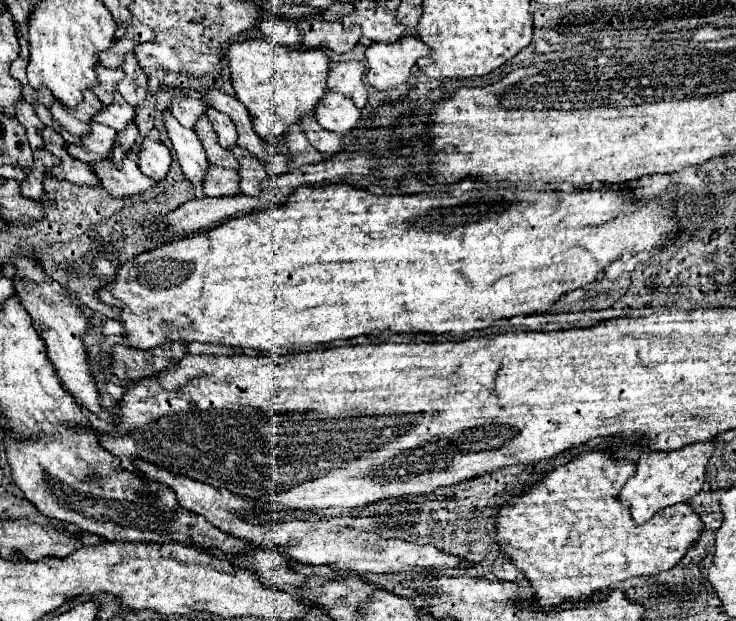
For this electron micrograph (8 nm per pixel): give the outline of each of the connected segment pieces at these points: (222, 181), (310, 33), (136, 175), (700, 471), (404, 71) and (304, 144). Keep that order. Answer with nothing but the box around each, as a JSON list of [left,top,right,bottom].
[[202,167,240,197],[300,19,360,53],[94,157,156,199],[618,443,716,523],[365,35,428,91],[284,125,324,167]]

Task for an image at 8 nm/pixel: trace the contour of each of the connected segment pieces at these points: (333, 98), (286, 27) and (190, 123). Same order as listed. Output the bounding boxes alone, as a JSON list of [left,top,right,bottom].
[[314,91,360,135],[260,17,300,45],[172,97,206,129]]

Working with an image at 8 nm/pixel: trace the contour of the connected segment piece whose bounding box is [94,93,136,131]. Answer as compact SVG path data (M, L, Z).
M116 93L116 99L114 99L112 107L104 107L104 111L100 115L96 115L94 121L102 123L102 125L108 125L114 131L124 131L130 123L136 121L136 111L130 103L124 101L124 97L120 97Z

